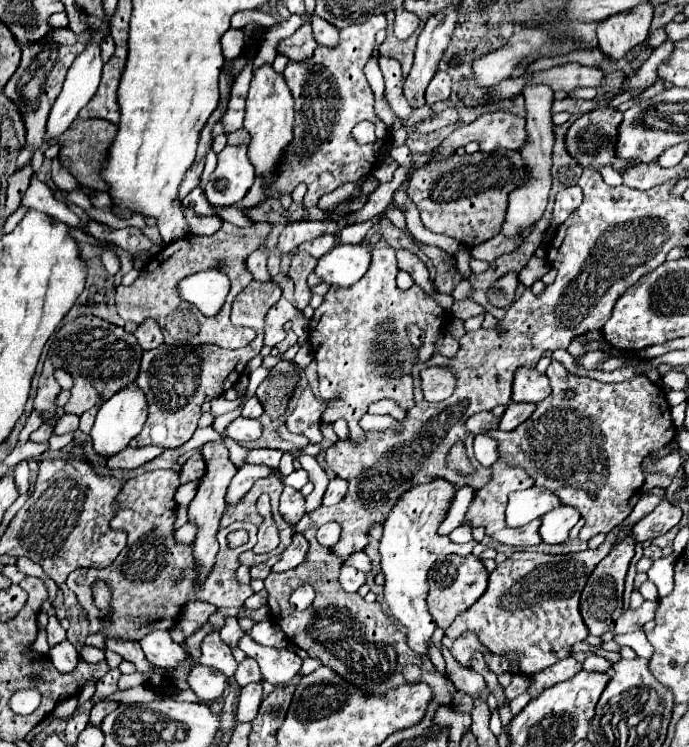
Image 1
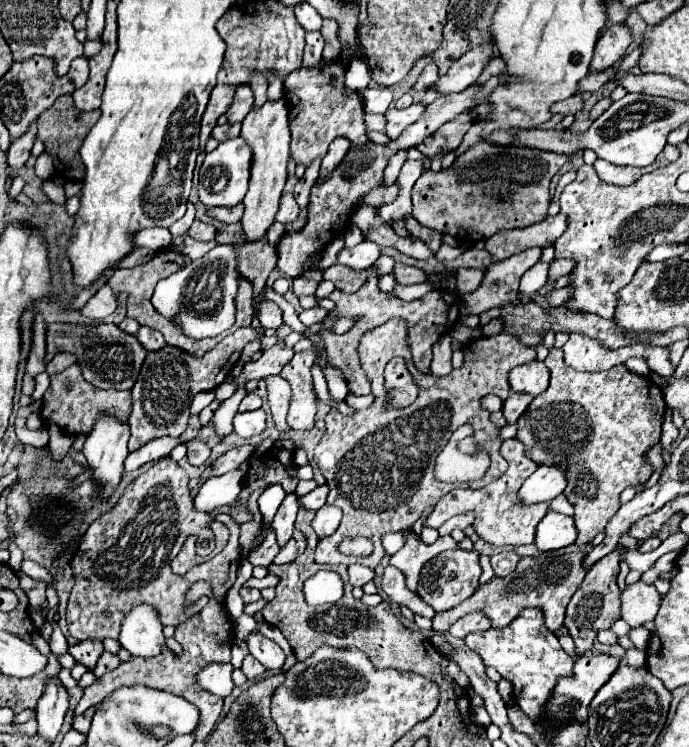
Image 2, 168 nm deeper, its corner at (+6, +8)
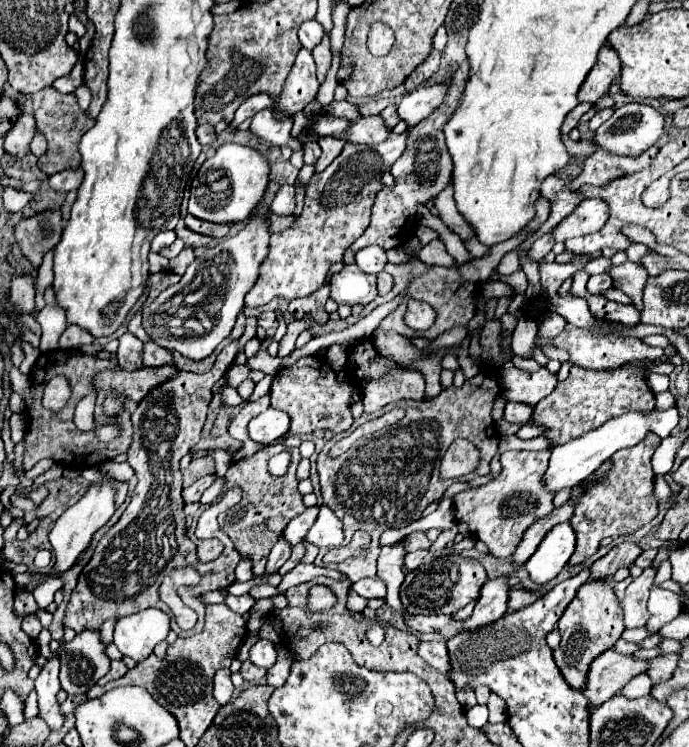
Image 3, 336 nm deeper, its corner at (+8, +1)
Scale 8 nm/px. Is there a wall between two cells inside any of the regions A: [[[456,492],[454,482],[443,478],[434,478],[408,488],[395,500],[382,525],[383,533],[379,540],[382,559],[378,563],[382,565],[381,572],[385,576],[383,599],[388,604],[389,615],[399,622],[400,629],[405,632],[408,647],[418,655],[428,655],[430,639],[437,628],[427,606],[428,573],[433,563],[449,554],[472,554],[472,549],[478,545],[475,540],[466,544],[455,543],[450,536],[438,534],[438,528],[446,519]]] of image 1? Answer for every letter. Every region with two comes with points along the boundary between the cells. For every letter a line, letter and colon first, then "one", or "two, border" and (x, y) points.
A: one

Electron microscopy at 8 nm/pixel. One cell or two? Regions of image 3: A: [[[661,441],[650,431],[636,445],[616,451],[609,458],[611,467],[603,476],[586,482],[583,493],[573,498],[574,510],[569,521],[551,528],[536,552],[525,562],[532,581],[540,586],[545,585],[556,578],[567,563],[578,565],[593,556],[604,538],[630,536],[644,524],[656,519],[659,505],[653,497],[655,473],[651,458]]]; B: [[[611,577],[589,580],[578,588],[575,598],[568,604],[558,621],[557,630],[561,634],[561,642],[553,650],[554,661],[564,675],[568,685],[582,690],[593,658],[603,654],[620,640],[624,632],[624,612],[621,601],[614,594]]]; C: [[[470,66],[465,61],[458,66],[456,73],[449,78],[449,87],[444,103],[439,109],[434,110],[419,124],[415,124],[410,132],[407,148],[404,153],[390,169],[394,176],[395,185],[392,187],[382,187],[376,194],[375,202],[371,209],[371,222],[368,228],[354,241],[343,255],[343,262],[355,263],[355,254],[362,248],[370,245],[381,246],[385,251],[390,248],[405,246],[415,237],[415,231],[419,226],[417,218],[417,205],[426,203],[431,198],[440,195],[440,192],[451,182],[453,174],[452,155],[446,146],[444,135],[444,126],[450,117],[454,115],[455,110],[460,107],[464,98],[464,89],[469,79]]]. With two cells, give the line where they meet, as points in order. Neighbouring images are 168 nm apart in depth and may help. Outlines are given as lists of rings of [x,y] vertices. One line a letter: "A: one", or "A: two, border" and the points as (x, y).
A: two, border (569, 521), (568, 523), (576, 536), (574, 550), (568, 559), (569, 562)
B: one
C: one

